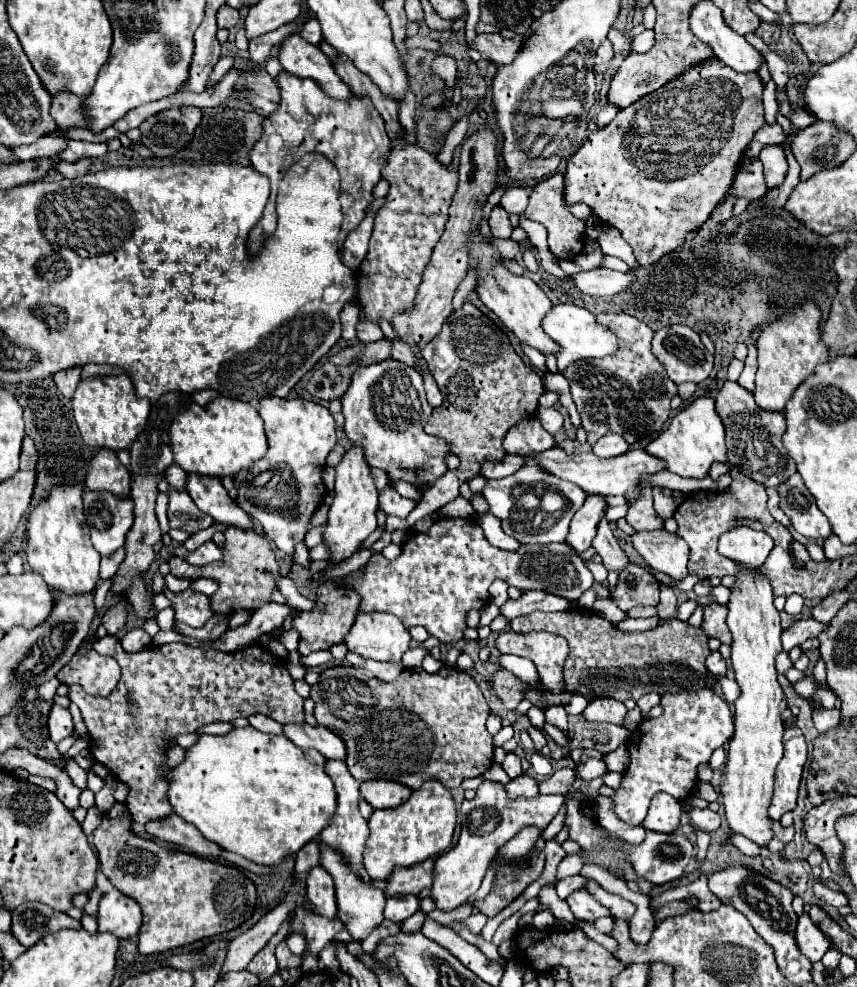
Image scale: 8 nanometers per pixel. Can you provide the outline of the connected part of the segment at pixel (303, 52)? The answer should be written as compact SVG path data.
M290 35L282 41L278 59L288 73L314 79L330 97L348 99L352 95L348 85L334 73L330 59L320 51L320 47L304 41L300 35Z

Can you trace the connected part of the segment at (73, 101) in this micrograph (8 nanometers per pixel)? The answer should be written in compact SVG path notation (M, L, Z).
M56 93L54 103L52 103L52 117L58 121L60 129L72 129L72 127L86 125L86 119L80 107L80 97L72 93Z

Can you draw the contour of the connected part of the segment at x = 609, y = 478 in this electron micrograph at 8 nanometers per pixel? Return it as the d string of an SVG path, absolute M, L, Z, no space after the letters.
M552 447L542 453L532 453L536 465L542 469L548 469L548 473L576 483L586 493L598 493L598 495L624 495L628 489L640 485L640 477L648 473L656 473L664 469L664 463L656 457L648 455L644 449L630 449L624 455L612 457L612 459L600 459L594 453L564 453L560 447Z

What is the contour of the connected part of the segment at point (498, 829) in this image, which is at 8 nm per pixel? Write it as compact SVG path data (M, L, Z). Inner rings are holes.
M484 781L478 791L476 799L464 801L460 807L460 825L462 833L456 847L442 853L434 863L434 885L430 899L436 903L438 911L452 911L466 903L480 887L484 873L492 859L496 857L498 849L506 845L522 827L536 825L544 829L560 811L564 803L564 795L540 795L534 799L518 799L512 801L504 793L502 783Z

